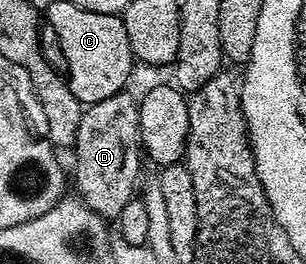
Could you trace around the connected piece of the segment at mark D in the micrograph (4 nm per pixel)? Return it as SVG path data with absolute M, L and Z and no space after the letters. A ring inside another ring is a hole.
M122 92L86 106L81 112L75 143L78 190L76 193L81 201L106 220L116 220L126 213L128 206L125 205L132 198L134 200L139 179L143 174L138 105L136 97L132 98L129 92Z

